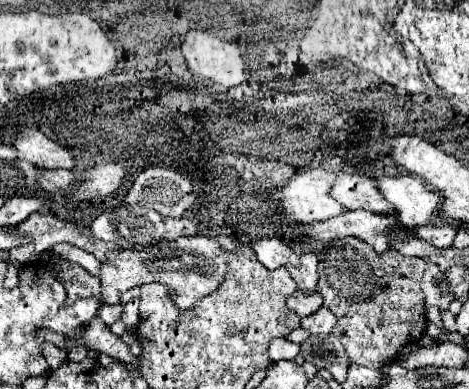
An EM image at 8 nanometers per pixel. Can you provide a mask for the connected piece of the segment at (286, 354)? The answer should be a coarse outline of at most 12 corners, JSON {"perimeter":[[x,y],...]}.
{"perimeter":[[286,338],[270,342],[270,358],[294,360],[300,346]]}

